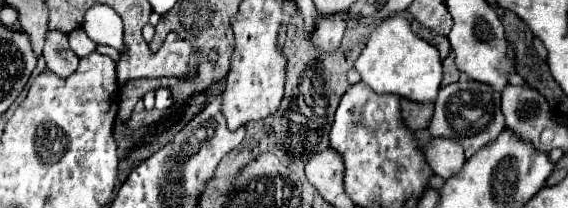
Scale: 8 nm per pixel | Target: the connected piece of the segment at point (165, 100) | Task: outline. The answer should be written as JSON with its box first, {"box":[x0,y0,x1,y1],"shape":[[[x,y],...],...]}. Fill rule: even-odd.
{"box":[155,89,173,109],"shape":[[[157,89],[155,91],[155,109],[167,109],[173,105],[171,91],[169,89]]]}

